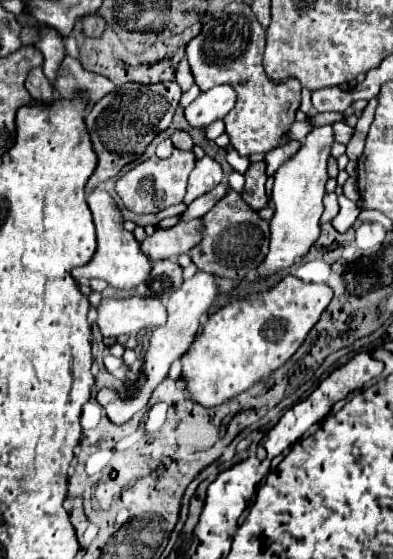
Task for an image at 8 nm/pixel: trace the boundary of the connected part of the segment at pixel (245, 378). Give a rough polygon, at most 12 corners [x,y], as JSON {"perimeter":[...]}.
{"perimeter":[[288,275],[212,313],[186,353],[214,407],[298,351],[332,297]]}

